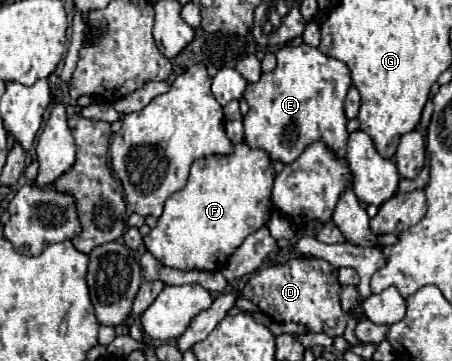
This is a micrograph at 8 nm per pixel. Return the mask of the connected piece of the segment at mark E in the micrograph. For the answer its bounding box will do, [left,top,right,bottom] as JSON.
[244,44,352,164]

